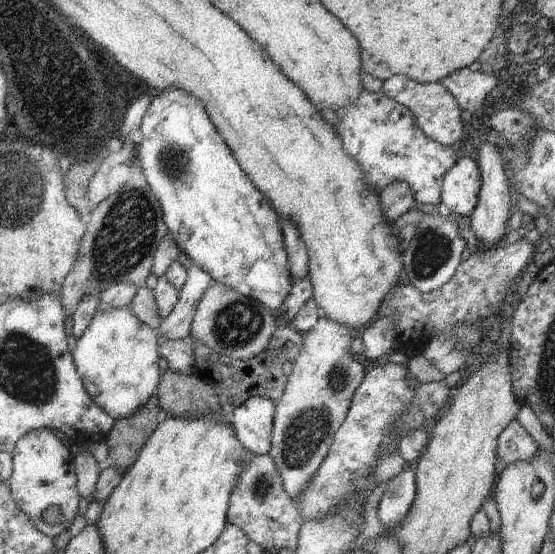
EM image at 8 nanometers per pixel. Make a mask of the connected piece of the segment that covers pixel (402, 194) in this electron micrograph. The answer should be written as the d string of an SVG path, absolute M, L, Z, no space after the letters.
M394 181L389 185L386 185L379 194L381 207L386 219L391 224L395 220L402 216L405 212L408 212L417 200L414 198L410 185L406 182Z

